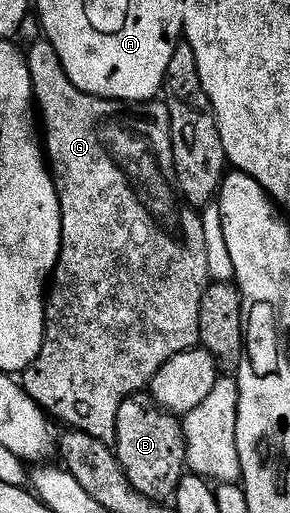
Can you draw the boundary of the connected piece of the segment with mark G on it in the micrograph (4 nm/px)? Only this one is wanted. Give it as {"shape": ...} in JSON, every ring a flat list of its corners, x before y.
{"shape":[[38,39,25,49,29,79,31,80,31,96,37,106,37,117,41,122,41,144,45,150,45,160,55,179,55,190,59,200,61,215,61,243,59,258,55,261,54,270,49,278,49,288,45,293,43,307,43,342,37,355,21,371,21,386,43,410,52,418,64,421,64,426,80,429,93,439,114,442,117,427,117,407,130,393,140,392,150,386,151,376,169,359,169,355,177,355,177,351,196,348,199,340,199,308,201,295,209,284,207,264,205,263,205,231,203,218,192,206,183,200,175,184,175,164,171,150,171,116,167,110,167,102,163,99,152,99,134,104,125,101,114,101,108,97,89,95,89,91,81,91,65,75,65,67,61,67,61,59,57,59,57,51,53,51,53,43,46,39]]}

